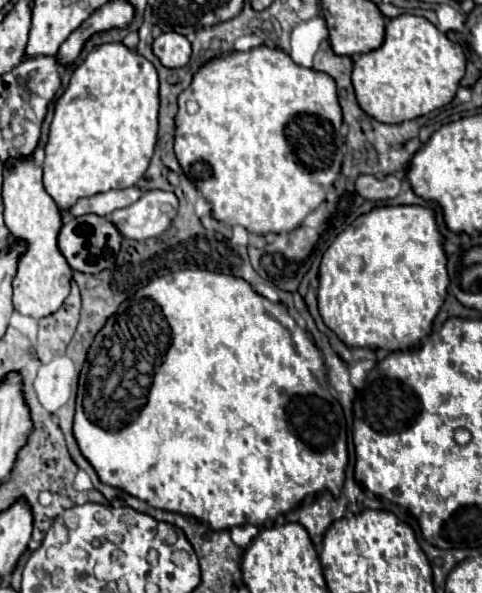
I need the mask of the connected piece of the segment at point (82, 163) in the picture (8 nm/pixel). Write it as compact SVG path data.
M122 42L98 44L74 70L68 88L56 100L48 144L44 148L44 188L58 208L70 208L78 198L134 186L150 164L158 132L158 74L136 50Z

